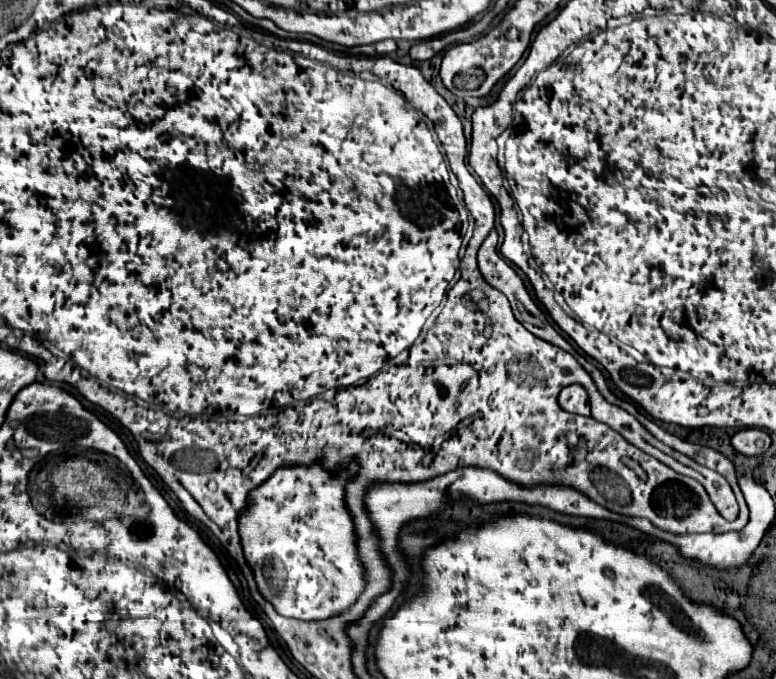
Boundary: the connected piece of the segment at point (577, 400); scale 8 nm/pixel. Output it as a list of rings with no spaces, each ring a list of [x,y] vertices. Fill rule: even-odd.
[[[570,385],[570,387],[564,387],[564,389],[560,391],[558,403],[560,403],[560,407],[562,407],[564,411],[568,411],[568,413],[590,417],[588,393],[586,393],[586,389],[582,389],[580,385]]]

